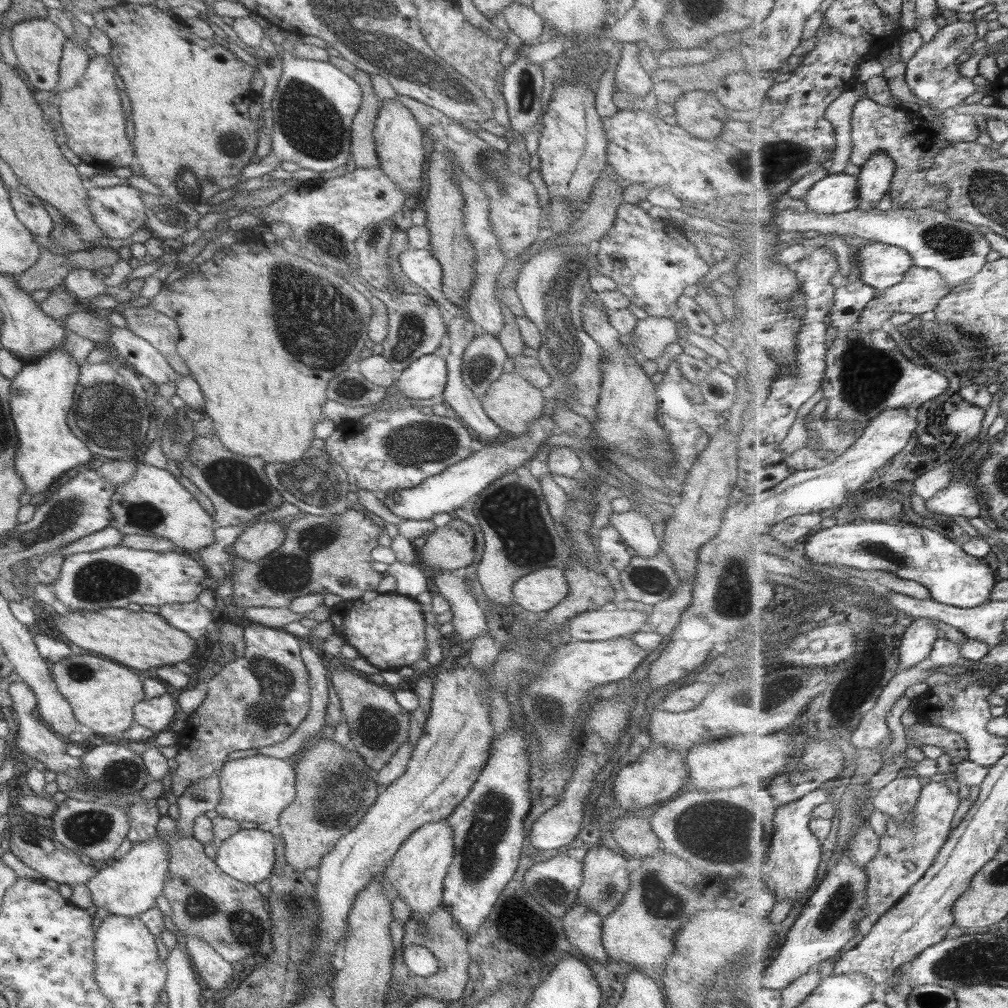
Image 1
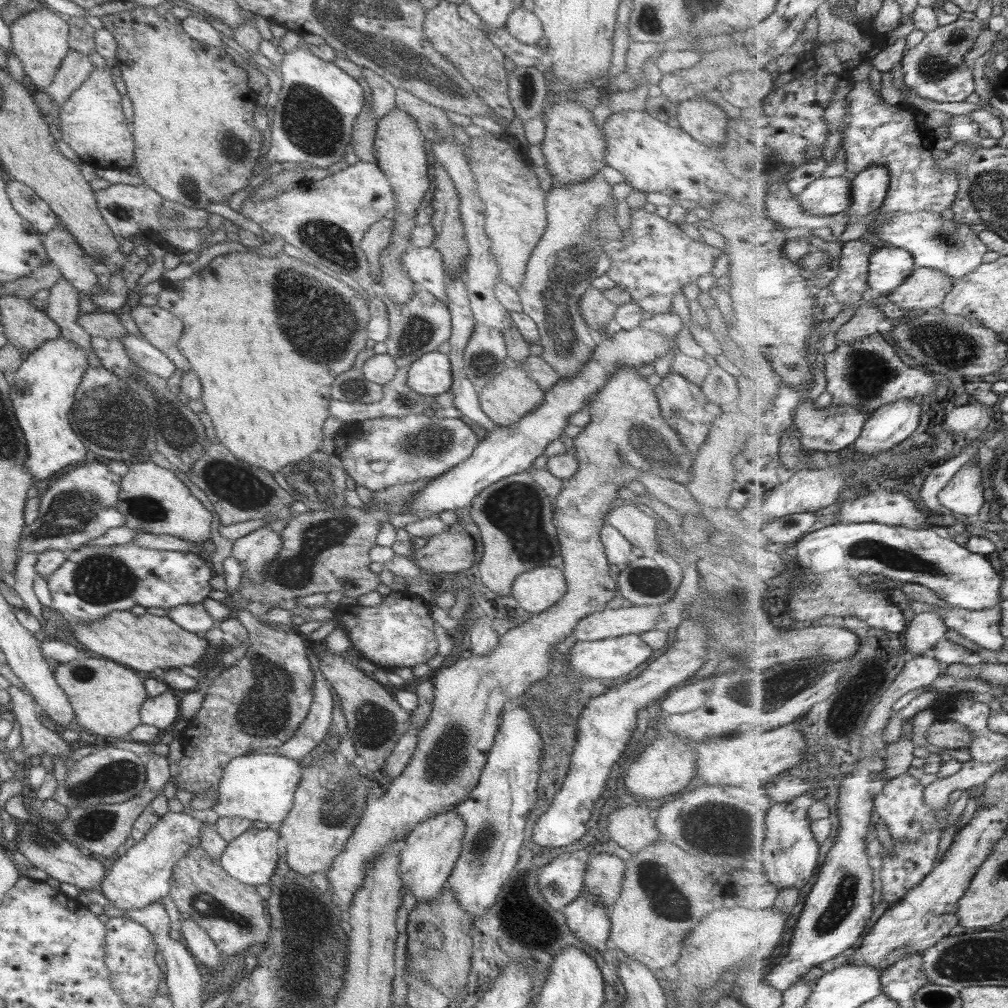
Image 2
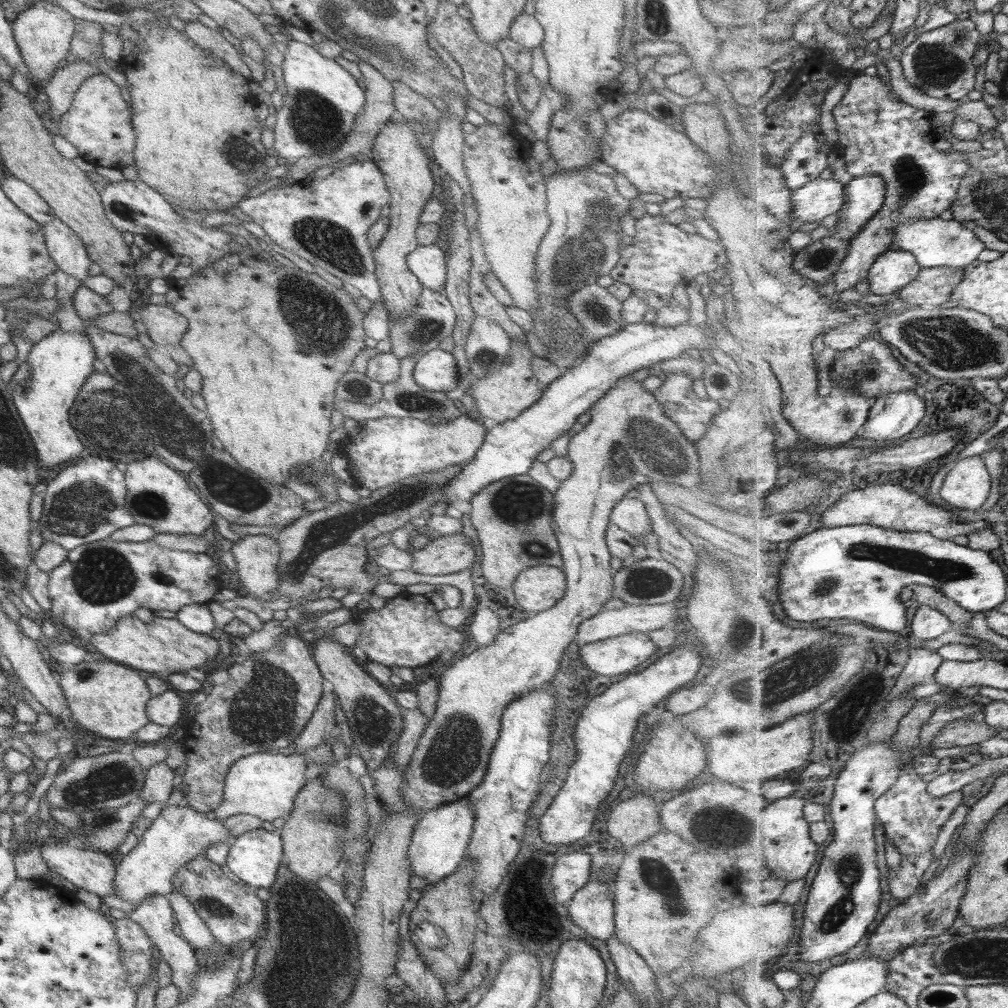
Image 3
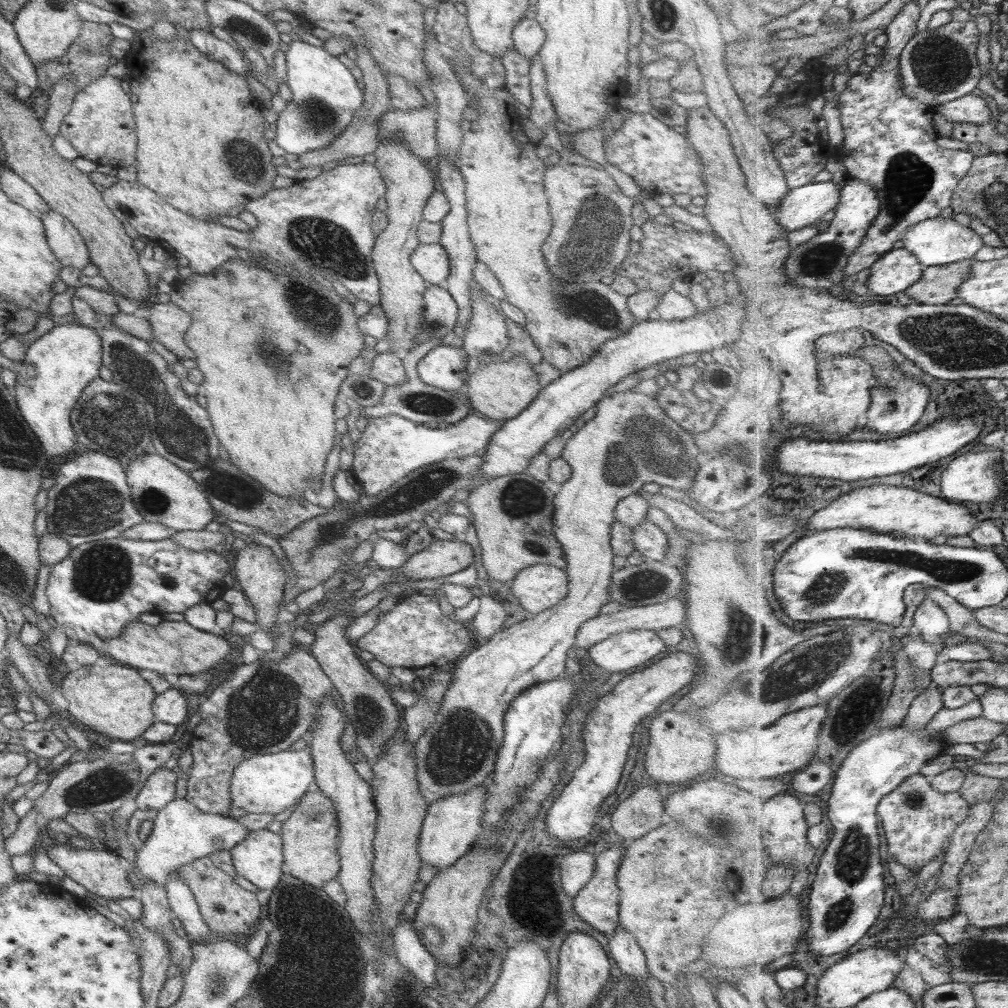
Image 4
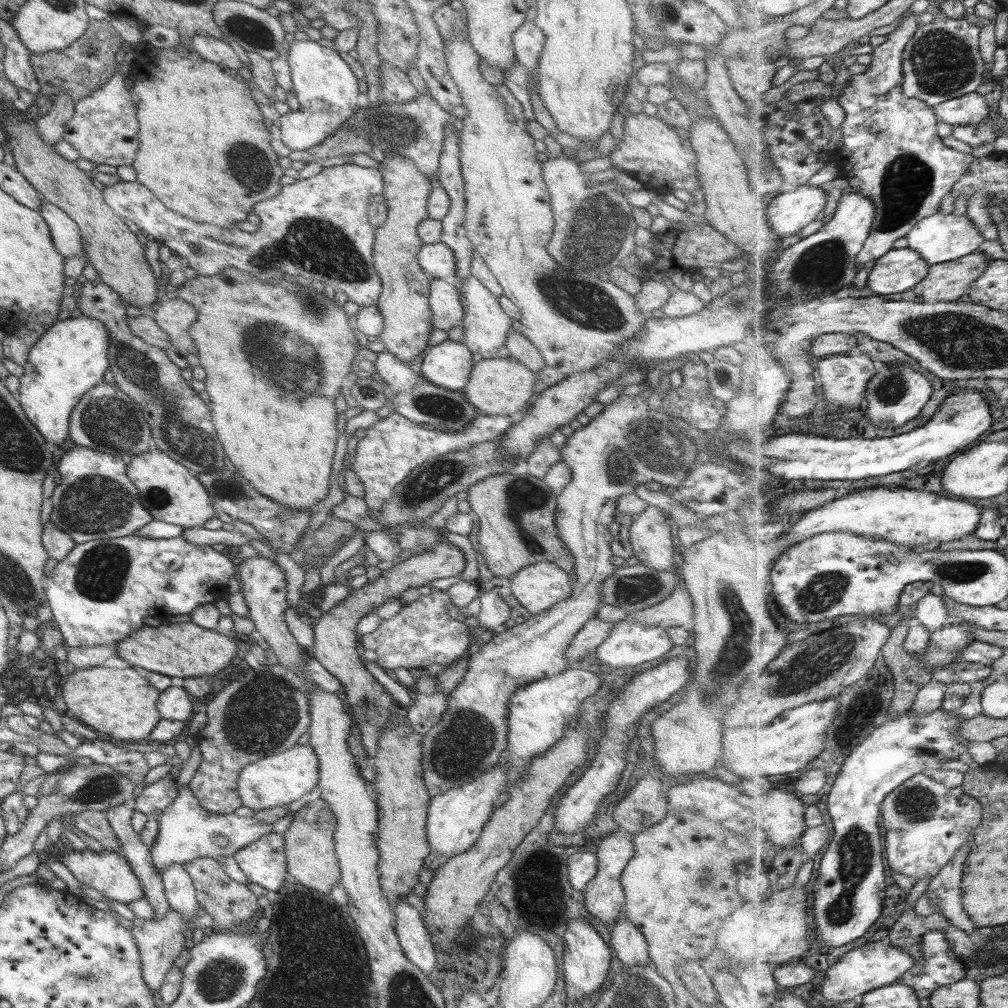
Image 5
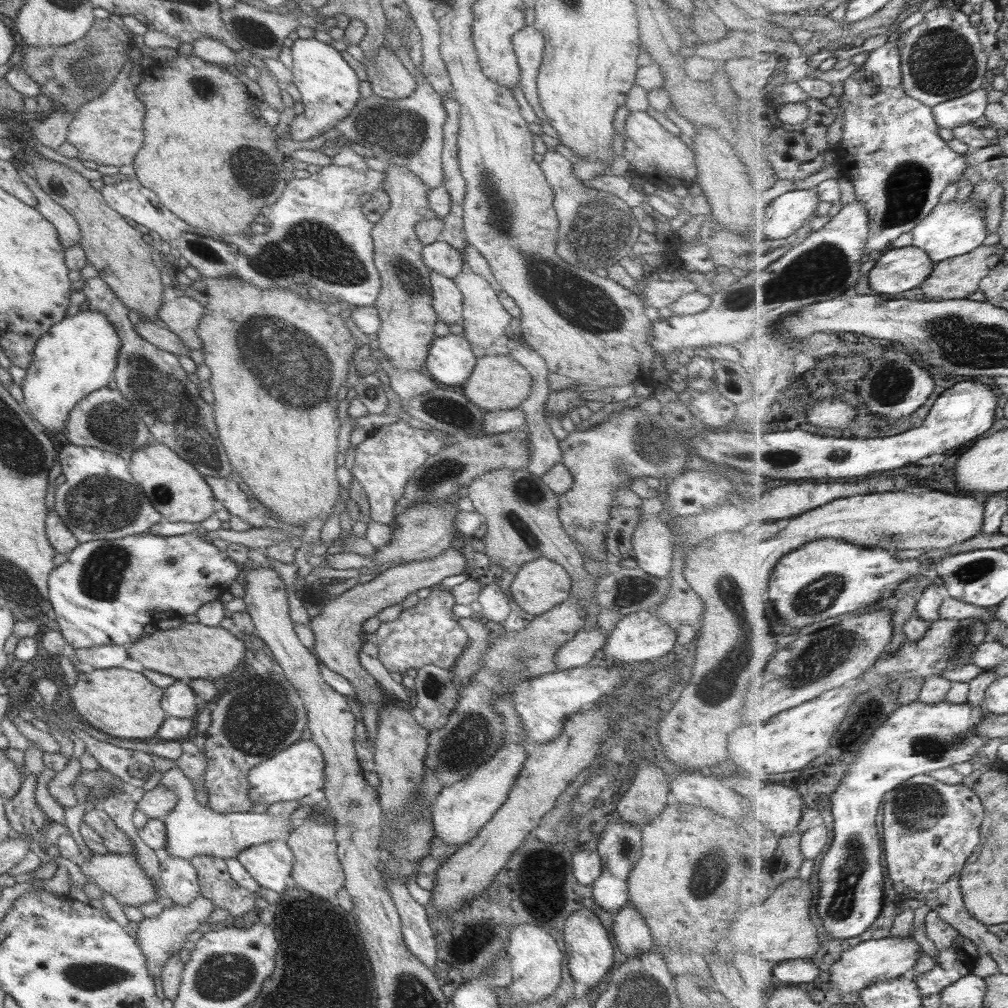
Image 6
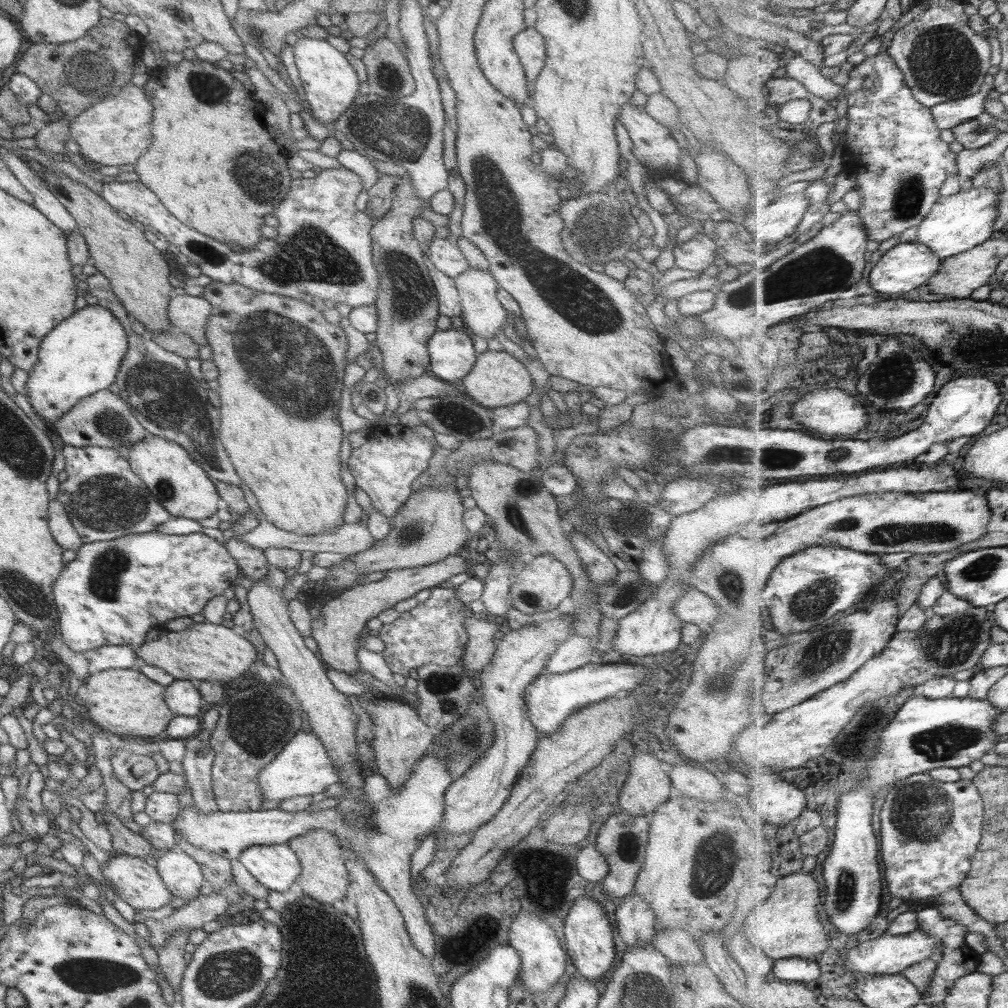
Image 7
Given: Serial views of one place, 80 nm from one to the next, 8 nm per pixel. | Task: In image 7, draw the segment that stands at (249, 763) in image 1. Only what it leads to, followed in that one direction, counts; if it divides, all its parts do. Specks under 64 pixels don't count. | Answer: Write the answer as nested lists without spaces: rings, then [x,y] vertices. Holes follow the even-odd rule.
[[[299,729],[285,746],[268,762],[257,775],[258,787],[264,800],[285,800],[292,796],[321,797],[338,782],[338,772],[325,752],[321,741],[310,731]]]

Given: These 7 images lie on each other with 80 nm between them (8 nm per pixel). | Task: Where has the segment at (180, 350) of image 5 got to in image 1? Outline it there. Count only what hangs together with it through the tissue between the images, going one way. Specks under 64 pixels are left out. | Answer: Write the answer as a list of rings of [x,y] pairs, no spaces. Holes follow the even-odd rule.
[[[127,305],[120,313],[127,321],[127,330],[157,350],[169,368],[179,377],[189,376],[187,366],[175,352],[175,344],[179,339],[177,323],[160,312],[153,311],[151,307],[135,307]]]

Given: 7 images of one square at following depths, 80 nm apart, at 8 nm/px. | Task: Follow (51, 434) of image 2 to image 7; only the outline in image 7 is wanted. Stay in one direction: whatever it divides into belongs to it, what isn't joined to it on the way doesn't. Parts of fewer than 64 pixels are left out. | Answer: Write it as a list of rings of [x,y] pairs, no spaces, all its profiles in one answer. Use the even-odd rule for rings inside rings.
[[[96,304],[75,310],[41,339],[37,363],[25,382],[27,402],[44,423],[52,423],[85,396],[106,390],[115,381],[125,351],[127,336],[109,309]]]

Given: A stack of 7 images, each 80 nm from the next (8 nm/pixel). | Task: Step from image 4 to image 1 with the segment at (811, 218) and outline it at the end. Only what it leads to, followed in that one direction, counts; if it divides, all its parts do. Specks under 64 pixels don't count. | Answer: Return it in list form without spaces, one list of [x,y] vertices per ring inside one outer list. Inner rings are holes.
[[[848,172],[827,175],[802,198],[807,206],[819,214],[841,214],[858,208],[860,184],[858,175]]]

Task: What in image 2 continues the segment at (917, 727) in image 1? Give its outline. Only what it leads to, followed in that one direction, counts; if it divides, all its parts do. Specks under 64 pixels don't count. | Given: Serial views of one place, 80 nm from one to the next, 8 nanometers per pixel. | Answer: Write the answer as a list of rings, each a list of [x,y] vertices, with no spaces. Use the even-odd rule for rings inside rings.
[[[935,720],[927,733],[928,740],[937,748],[970,748],[974,736],[971,729],[957,721]]]

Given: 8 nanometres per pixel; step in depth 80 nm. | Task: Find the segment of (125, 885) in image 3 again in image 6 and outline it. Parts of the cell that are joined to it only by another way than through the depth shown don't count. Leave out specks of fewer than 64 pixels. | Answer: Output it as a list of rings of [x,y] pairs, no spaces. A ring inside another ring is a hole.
[[[173,767],[161,773],[158,784],[163,788],[169,789],[169,792],[172,792],[176,796],[176,803],[173,809],[160,820],[163,826],[165,826],[165,854],[167,854],[167,858],[181,858],[181,860],[187,861],[193,858],[193,856],[213,856],[213,858],[217,859],[235,859],[239,852],[242,852],[248,847],[278,839],[285,840],[289,832],[293,830],[293,827],[306,823],[306,821],[295,819],[289,825],[287,817],[265,816],[265,813],[213,812],[213,810],[201,806],[196,801],[193,785],[184,774],[181,774],[181,771],[177,767]]]

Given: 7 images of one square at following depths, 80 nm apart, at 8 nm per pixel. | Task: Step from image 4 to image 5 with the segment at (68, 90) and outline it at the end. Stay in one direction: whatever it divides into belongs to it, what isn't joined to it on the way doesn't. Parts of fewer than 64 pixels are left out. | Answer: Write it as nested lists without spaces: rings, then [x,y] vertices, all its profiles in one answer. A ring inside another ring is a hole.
[[[57,94],[52,98],[52,105],[48,112],[33,121],[34,129],[39,139],[47,145],[55,145],[62,140],[65,123],[73,113],[74,102],[68,94]]]

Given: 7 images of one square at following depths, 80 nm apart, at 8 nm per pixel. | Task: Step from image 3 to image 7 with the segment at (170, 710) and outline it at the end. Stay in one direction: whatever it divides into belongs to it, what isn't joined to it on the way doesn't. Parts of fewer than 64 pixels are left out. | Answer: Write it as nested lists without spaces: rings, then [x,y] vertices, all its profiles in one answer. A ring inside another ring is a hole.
[[[173,679],[171,684],[164,686],[163,700],[174,716],[192,717],[201,712],[201,695],[195,682]]]

